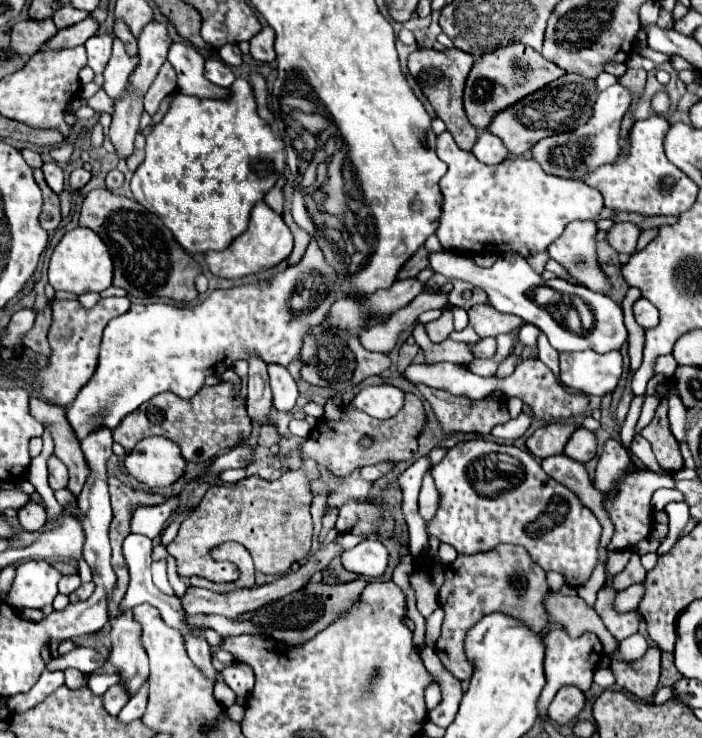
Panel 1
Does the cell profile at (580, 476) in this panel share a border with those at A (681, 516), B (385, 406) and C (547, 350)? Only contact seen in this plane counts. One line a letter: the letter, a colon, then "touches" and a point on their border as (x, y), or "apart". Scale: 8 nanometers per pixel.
A: apart
B: apart
C: apart

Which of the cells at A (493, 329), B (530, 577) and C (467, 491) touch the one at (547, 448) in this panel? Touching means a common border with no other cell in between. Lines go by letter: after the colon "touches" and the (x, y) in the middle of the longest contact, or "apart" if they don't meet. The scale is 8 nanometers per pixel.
A: apart
B: apart
C: touches (533, 455)

